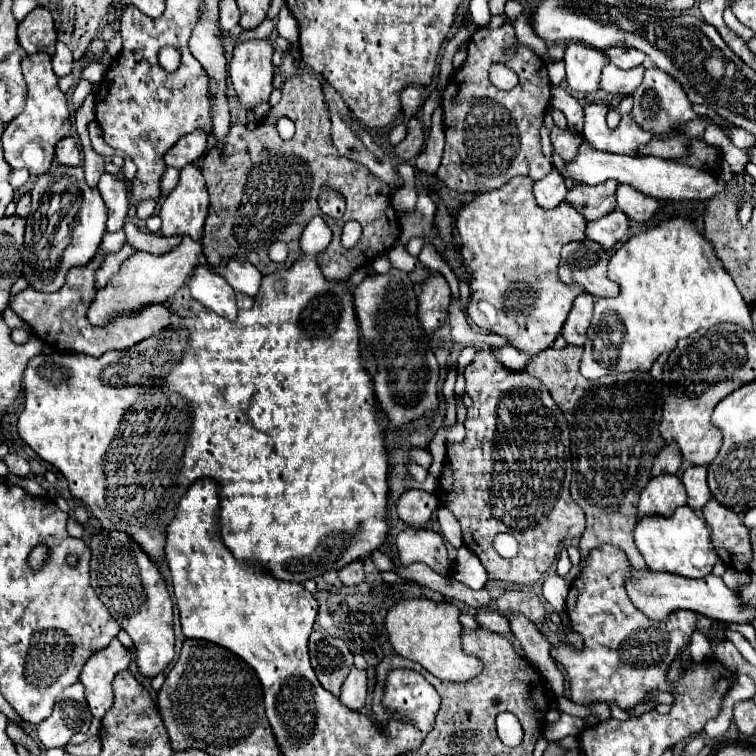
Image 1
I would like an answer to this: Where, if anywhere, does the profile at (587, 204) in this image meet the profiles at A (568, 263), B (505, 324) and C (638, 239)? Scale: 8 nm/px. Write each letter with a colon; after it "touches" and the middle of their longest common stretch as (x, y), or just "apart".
A: apart
B: touches (577, 209)
C: apart

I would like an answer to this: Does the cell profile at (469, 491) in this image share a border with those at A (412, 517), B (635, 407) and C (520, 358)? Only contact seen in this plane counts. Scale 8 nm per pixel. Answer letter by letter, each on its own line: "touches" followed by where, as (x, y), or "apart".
A: touches (437, 498)
B: touches (570, 445)
C: touches (504, 364)

